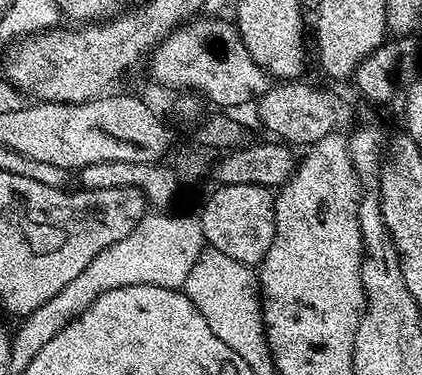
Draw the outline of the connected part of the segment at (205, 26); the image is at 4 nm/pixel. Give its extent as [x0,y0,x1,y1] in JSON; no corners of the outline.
[149,19,268,107]

